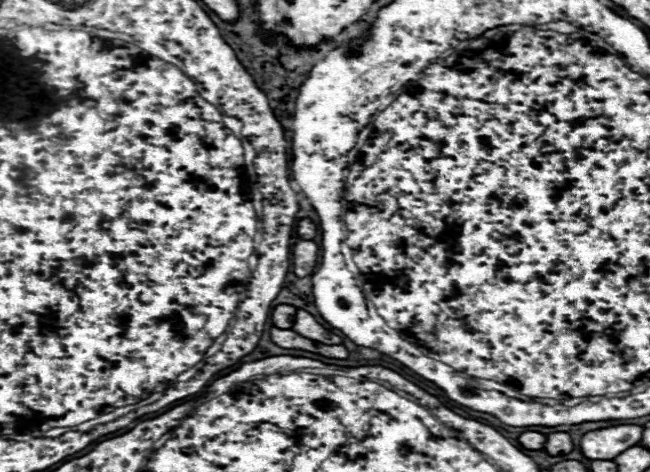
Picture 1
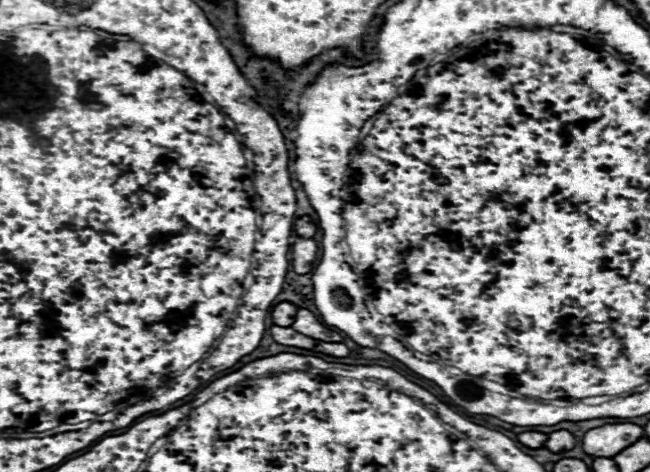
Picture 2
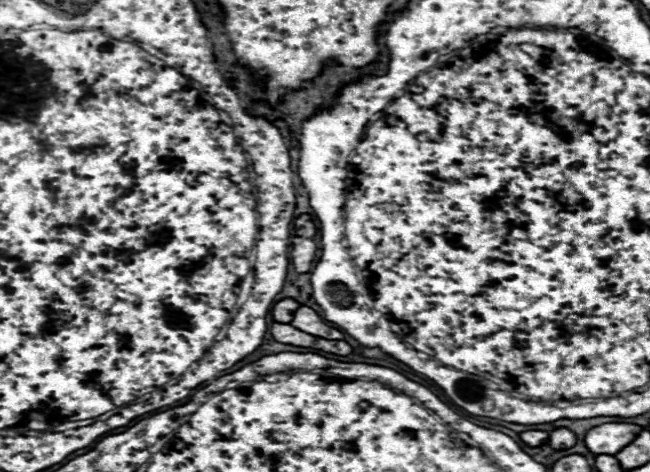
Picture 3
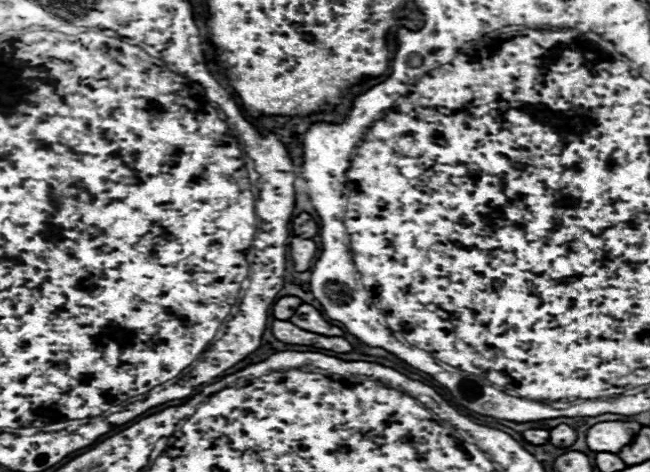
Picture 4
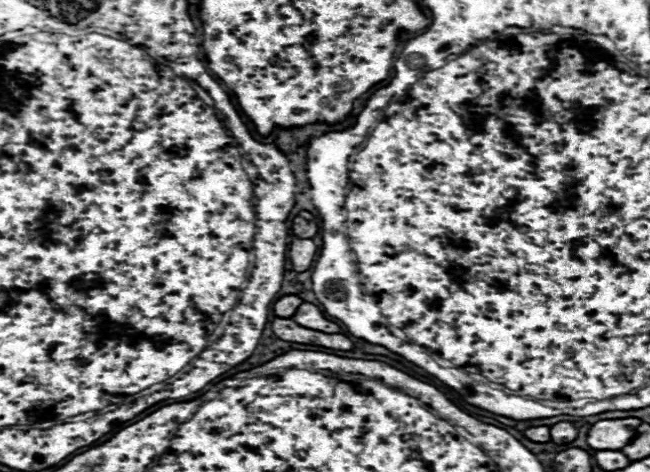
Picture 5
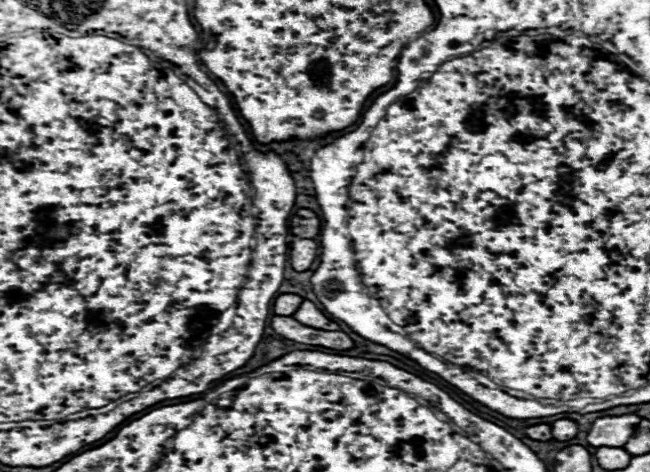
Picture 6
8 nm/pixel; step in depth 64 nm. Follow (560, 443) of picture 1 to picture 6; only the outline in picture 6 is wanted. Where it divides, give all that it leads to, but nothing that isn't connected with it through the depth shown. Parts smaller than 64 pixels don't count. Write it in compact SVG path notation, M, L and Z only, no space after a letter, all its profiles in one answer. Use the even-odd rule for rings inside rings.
M562 418L562 420L556 420L552 424L552 436L556 440L570 440L578 434L578 424L574 420L568 420L568 418Z

